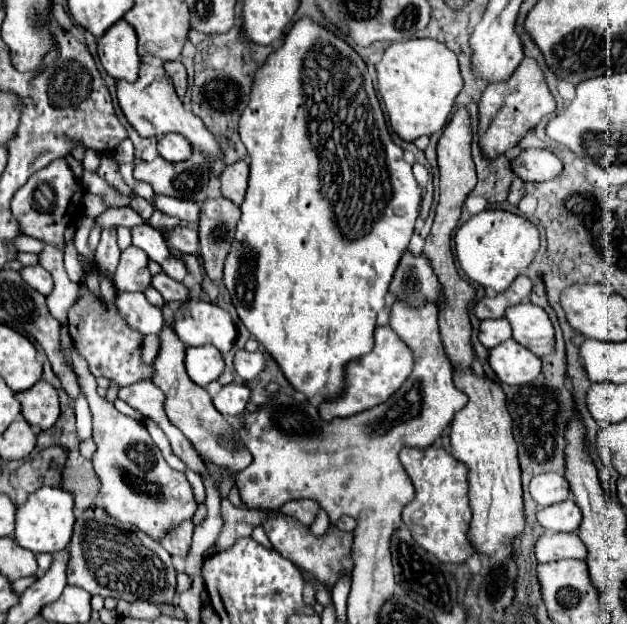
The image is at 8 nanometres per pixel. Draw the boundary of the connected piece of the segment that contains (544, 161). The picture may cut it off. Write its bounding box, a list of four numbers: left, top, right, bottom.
[511,149,563,181]

